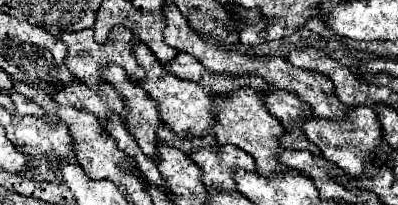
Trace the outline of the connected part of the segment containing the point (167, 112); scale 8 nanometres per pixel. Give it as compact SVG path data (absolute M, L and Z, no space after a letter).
M133 40L133 54L137 56L137 62L141 62L141 68L145 68L145 80L133 80L133 82L141 84L141 88L145 88L145 92L149 92L149 96L153 96L157 104L161 104L161 118L171 130L175 130L179 136L185 136L187 132L191 132L193 136L205 136L209 130L213 130L215 126L215 118L211 112L213 102L199 84L193 84L191 80L181 80L169 74L153 58L149 48L145 48L145 44L141 44L139 40Z

